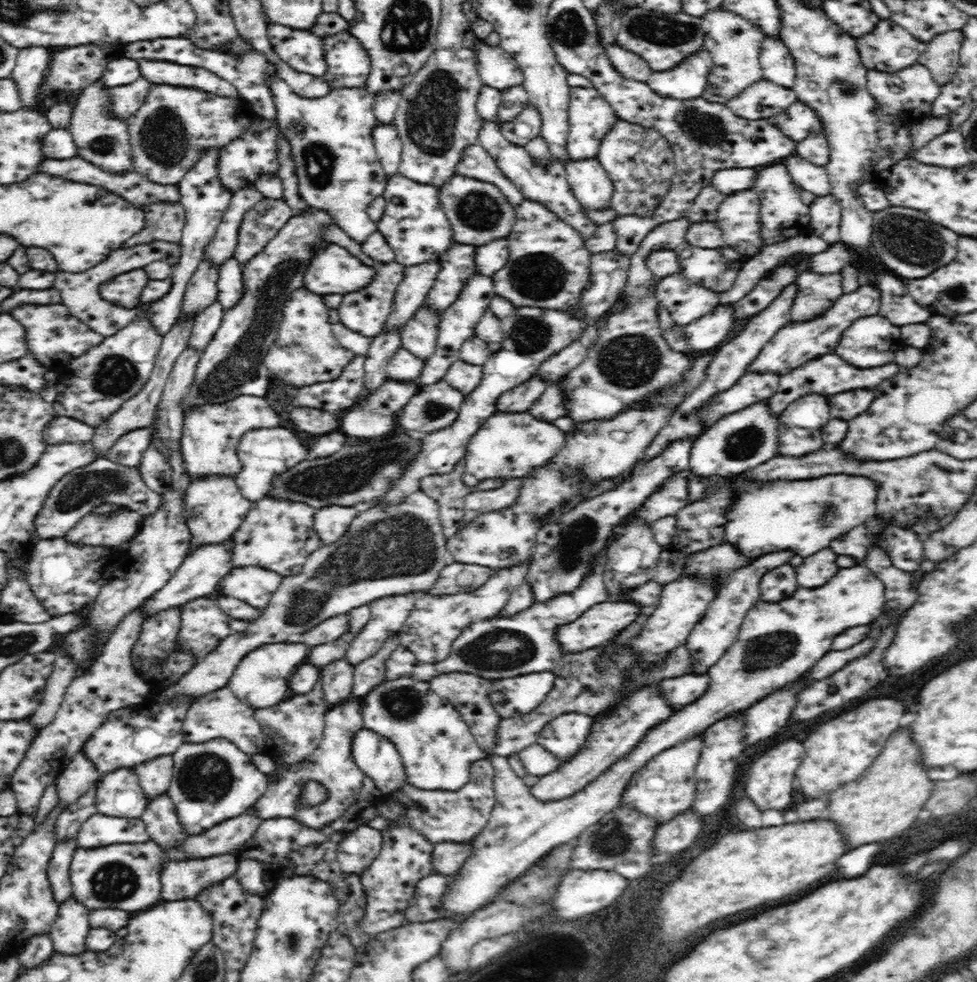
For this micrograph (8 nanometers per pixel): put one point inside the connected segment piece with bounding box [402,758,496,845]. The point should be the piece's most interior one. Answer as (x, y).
(458, 816)

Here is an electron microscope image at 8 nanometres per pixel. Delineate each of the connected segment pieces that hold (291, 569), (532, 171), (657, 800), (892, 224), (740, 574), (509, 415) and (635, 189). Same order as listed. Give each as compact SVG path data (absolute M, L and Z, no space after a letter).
M266 495L251 503L248 514L238 530L231 536L231 566L260 566L280 576L294 576L300 572L308 556L322 546L320 537L313 527L316 508L298 500Z
M483 120L479 133L479 146L482 146L492 158L495 158L500 171L519 189L524 198L543 204L550 212L565 220L574 230L577 230L584 240L592 237L596 232L596 223L586 215L583 206L577 201L571 191L565 170L565 164L553 158L550 165L542 168L534 163L529 152L522 146L511 144L500 131L500 123Z
M703 734L653 756L631 776L627 787L621 794L621 804L631 806L641 815L653 818L659 824L668 822L686 810L690 810L695 798L695 770L700 760L702 746L704 746Z
M890 206L884 210L872 212L872 216L874 216L872 220L874 232L871 235L871 244L874 244L872 254L876 254L880 258L881 264L884 264L885 268L889 268L893 274L900 278L904 280L924 278L956 258L956 252L958 252L956 246L958 246L960 236L956 236L956 232L952 232L948 228L940 228L940 224L934 224L926 213L916 212L910 208Z
M792 550L786 552L774 552L768 556L762 556L758 560L754 560L752 564L736 570L724 588L720 588L717 592L716 599L710 603L706 615L700 620L700 624L696 624L696 628L692 630L692 634L688 636L688 651L694 656L694 666L692 670L695 675L706 673L706 670L716 664L718 659L722 657L728 648L734 644L738 636L740 626L744 617L753 608L756 602L760 602L760 578L764 576L764 572L770 572L772 568L778 568L782 564L788 564L788 560L794 556Z
M494 412L472 436L464 459L466 466L462 480L476 486L488 478L520 479L529 476L534 468L548 464L556 452L566 444L566 433L556 425L534 418L526 412Z
M619 119L604 138L597 159L613 184L612 208L618 216L648 216L668 195L677 161L671 144L656 130Z

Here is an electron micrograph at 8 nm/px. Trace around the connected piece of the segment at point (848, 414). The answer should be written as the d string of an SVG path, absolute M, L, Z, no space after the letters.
M852 390L852 392L842 392L832 398L828 398L830 404L830 414L840 420L850 420L862 412L868 410L868 406L874 400L874 392L870 390Z

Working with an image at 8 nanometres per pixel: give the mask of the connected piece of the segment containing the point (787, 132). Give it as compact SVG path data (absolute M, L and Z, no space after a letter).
M798 100L795 104L790 105L786 111L772 116L769 121L776 124L776 128L780 129L784 136L796 144L812 134L826 136L820 117L816 115L814 110Z

